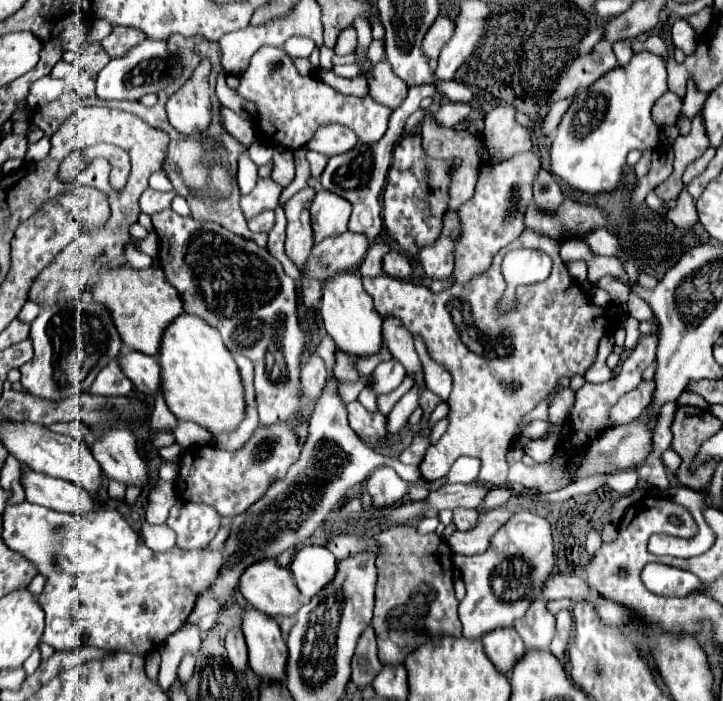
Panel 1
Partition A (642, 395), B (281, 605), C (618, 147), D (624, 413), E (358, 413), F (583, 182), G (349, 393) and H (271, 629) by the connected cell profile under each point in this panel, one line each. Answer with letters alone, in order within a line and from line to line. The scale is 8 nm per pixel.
A D
B
C F
E
G
H

